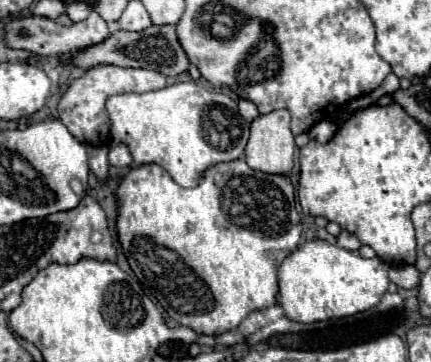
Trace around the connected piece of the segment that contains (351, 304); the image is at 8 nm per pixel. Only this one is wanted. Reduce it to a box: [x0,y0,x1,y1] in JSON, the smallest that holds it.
[277,240,389,322]

